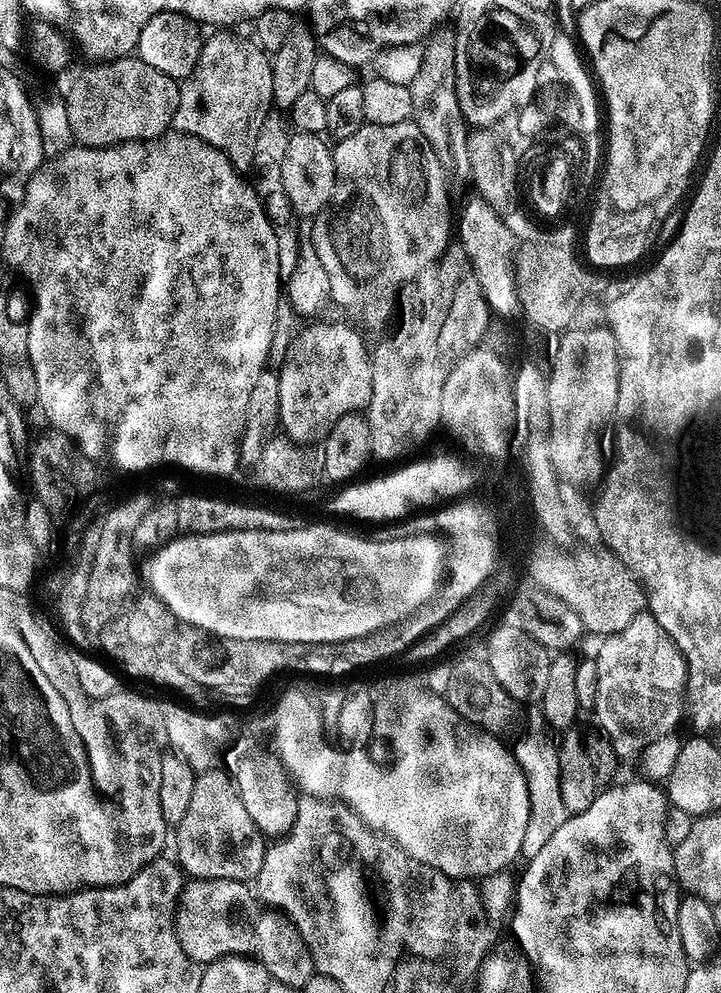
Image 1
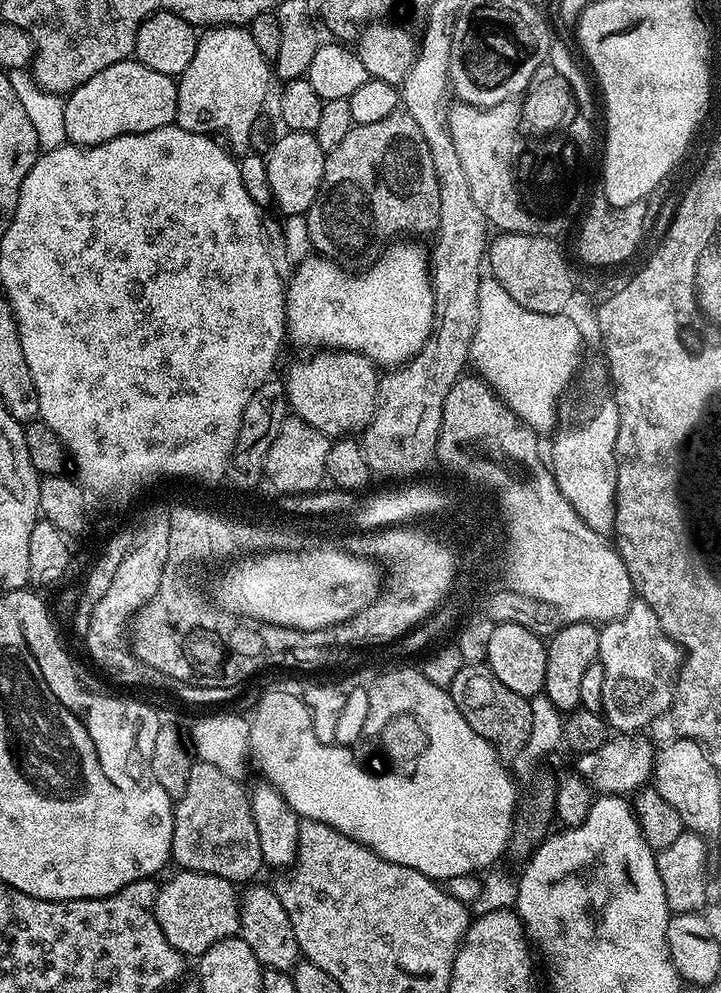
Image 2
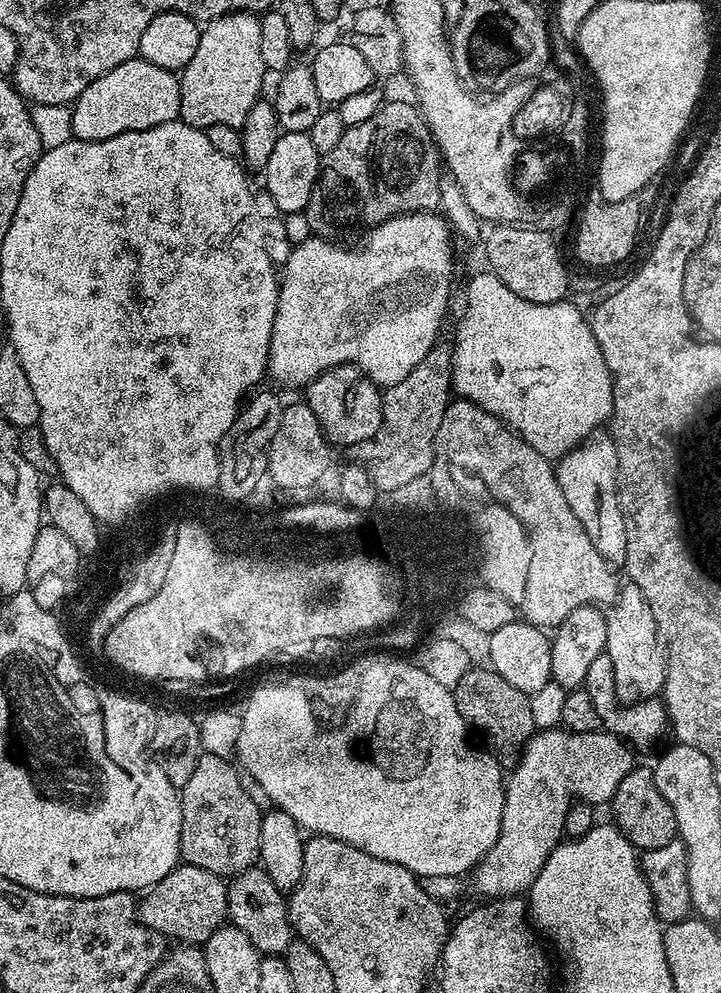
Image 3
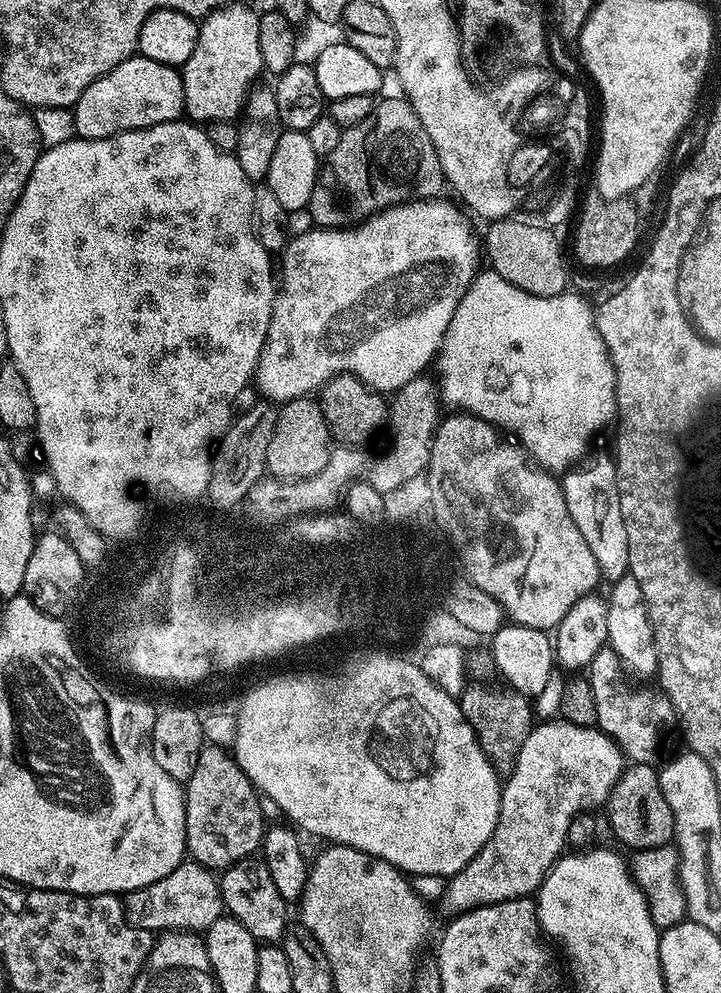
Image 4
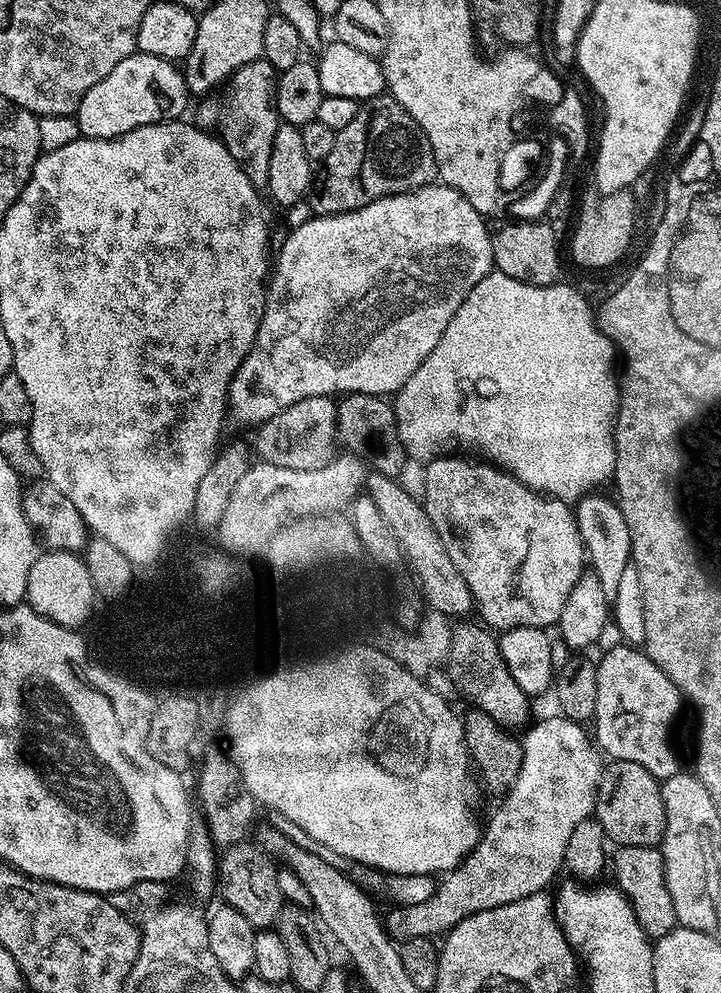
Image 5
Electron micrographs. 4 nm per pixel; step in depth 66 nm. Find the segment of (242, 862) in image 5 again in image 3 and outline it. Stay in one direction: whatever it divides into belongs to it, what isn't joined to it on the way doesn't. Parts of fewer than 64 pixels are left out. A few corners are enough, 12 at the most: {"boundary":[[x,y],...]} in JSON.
{"boundary":[[259,866],[227,881],[228,920],[265,956],[294,939],[288,901]]}

